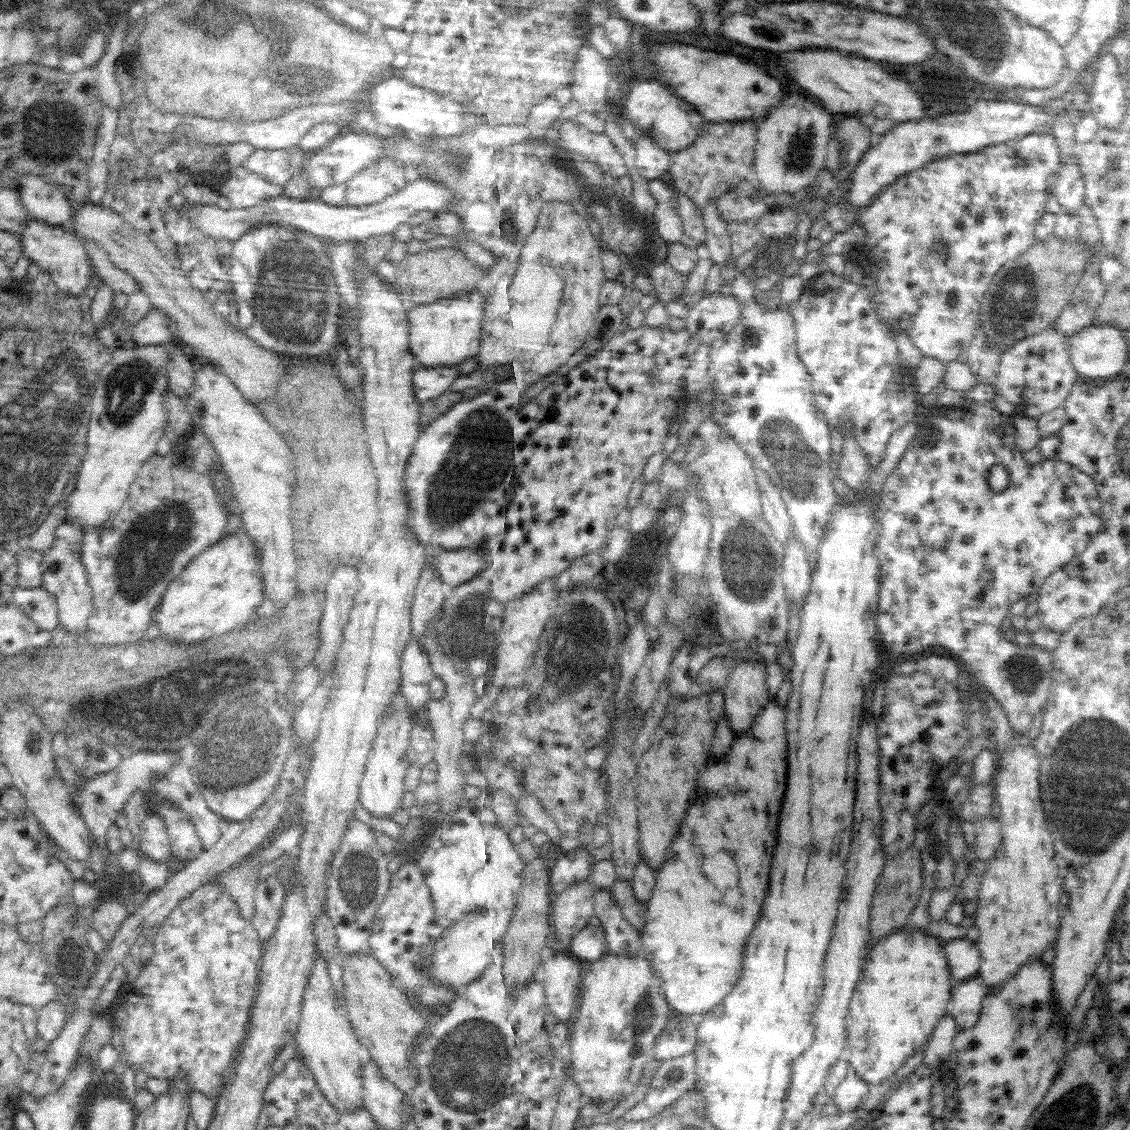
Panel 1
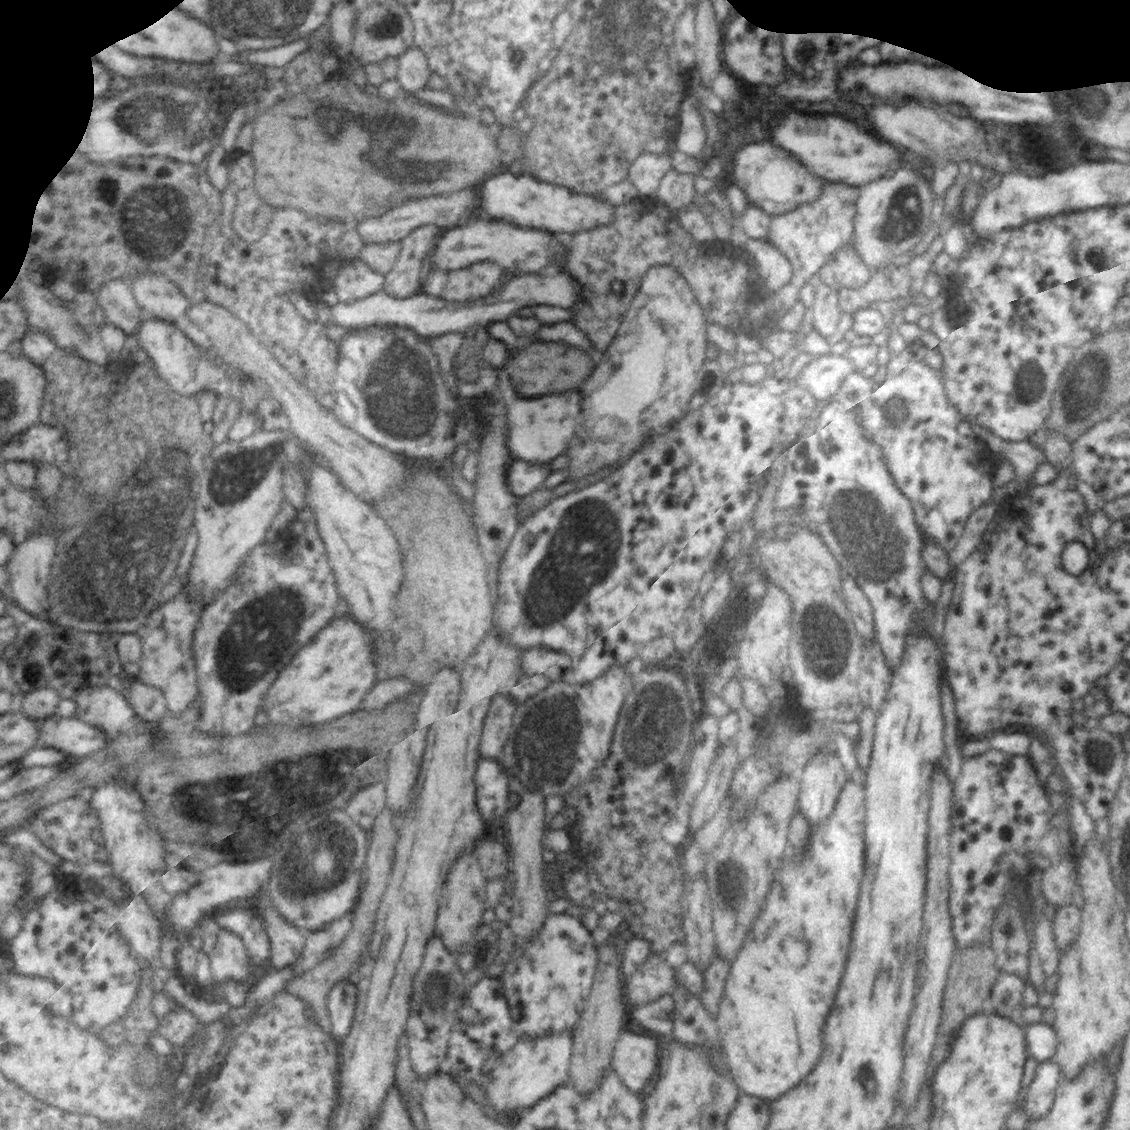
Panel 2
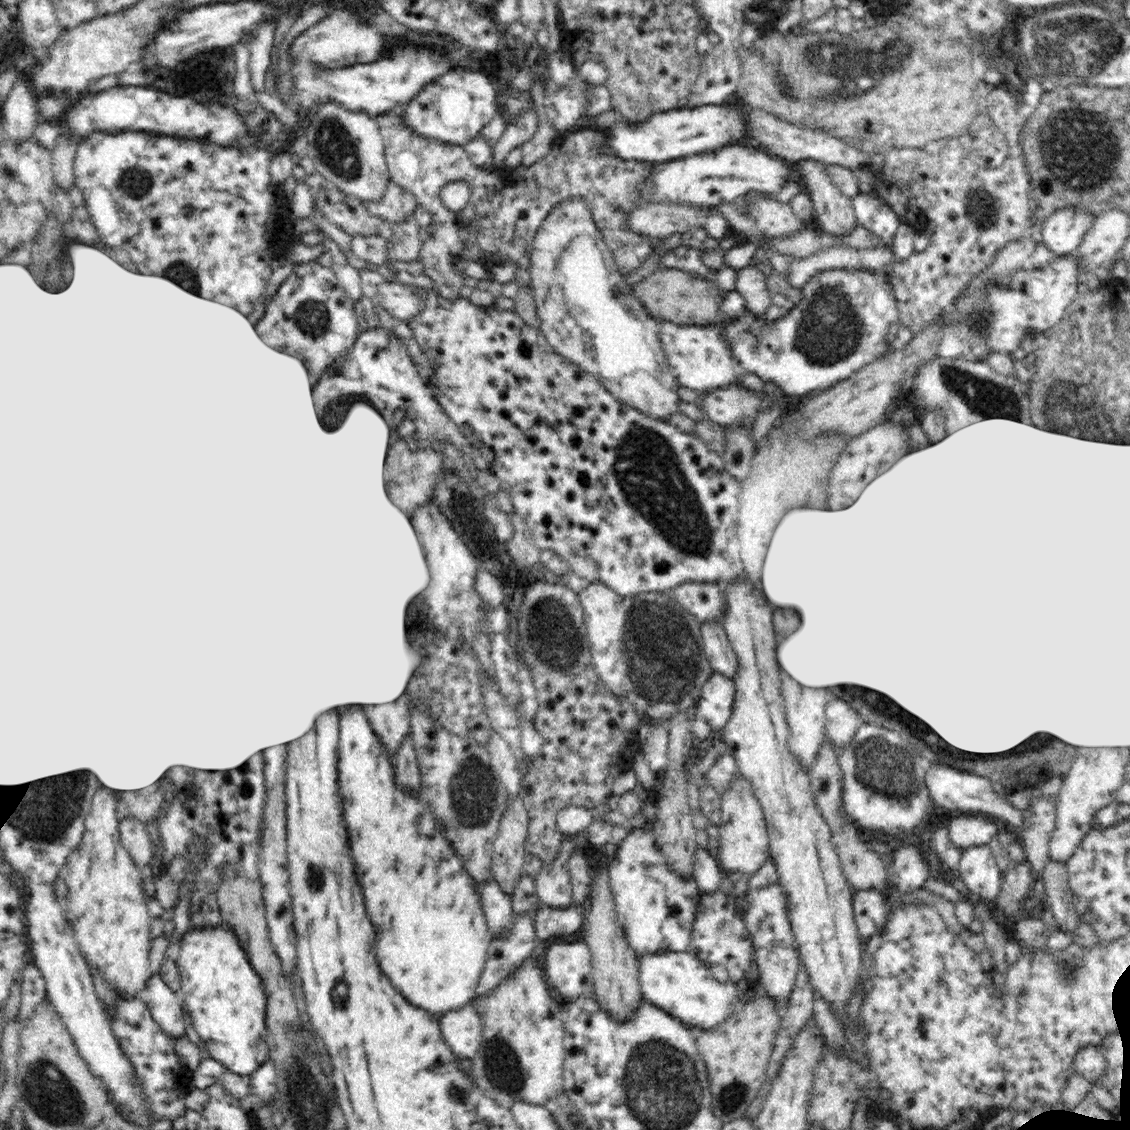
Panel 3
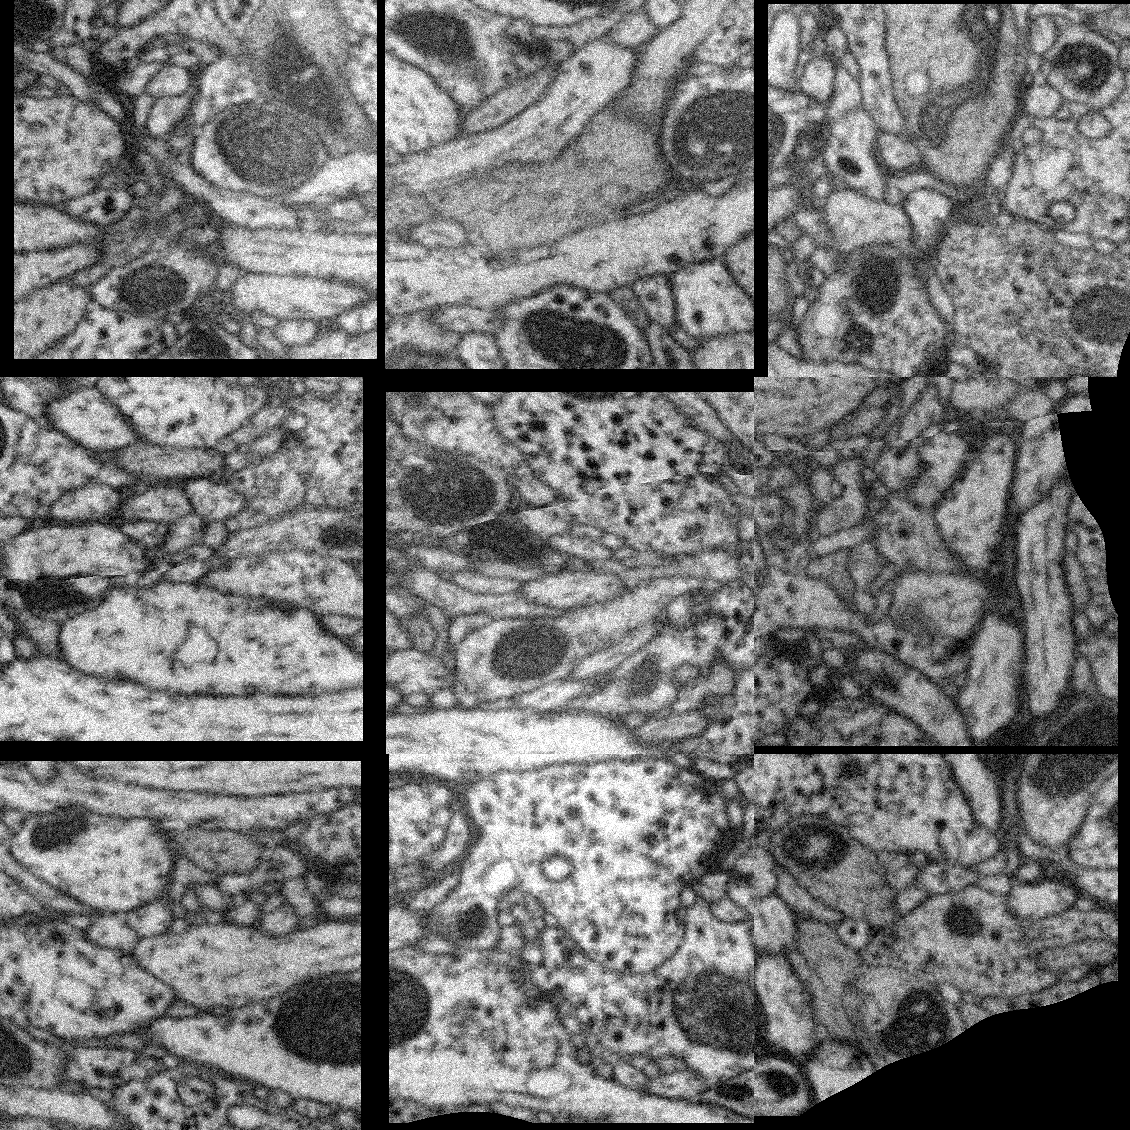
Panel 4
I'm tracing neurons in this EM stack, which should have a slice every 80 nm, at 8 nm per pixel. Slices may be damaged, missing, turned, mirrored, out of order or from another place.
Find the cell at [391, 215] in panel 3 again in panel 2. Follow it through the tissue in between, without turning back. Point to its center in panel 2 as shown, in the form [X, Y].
[845, 270]

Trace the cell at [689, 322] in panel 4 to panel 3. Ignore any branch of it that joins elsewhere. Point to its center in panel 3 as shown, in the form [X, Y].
[702, 360]

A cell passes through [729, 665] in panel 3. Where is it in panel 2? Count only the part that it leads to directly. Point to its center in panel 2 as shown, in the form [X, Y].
[498, 722]

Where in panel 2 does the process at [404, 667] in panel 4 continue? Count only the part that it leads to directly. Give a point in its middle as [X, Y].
[821, 782]

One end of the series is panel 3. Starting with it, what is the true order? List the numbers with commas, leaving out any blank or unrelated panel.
3, 2, 1, 4

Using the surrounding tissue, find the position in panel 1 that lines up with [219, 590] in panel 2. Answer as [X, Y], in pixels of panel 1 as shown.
[116, 499]

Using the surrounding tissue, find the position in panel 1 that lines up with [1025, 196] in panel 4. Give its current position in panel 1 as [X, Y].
[389, 0]

